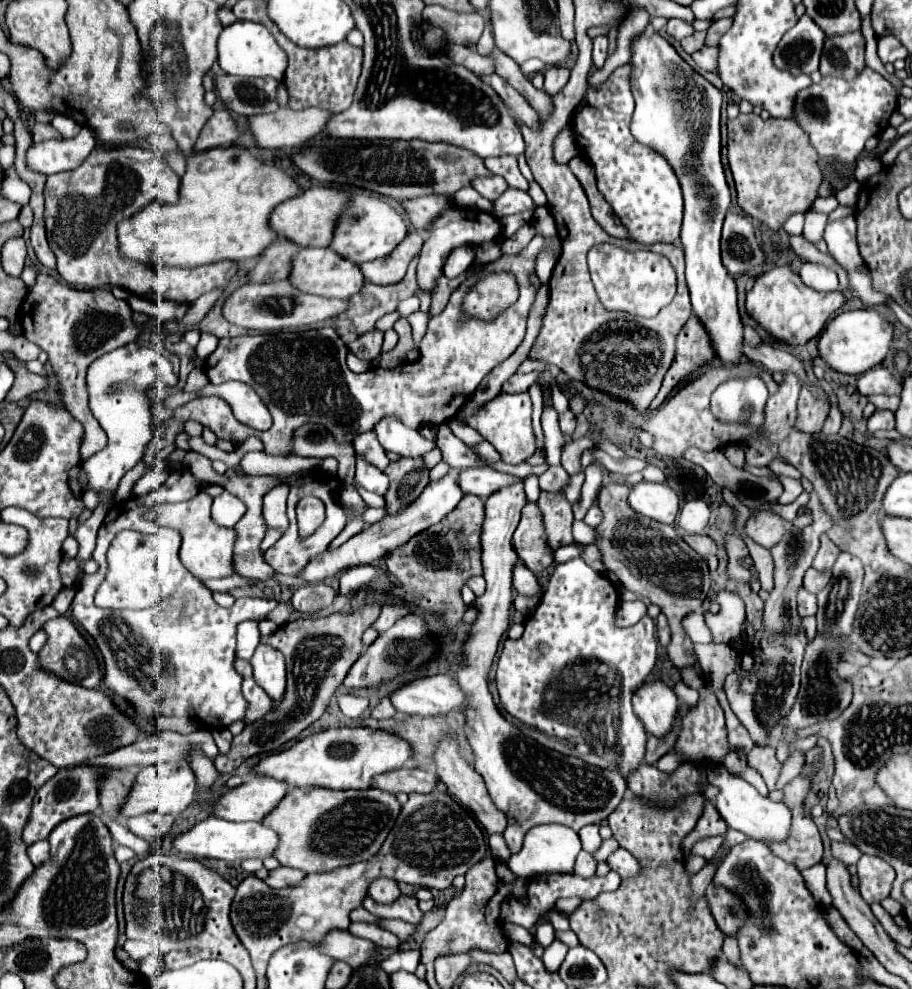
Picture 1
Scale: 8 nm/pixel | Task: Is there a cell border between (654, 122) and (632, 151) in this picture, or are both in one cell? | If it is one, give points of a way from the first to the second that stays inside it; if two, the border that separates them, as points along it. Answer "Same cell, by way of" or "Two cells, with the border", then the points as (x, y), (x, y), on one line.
Two cells, with the border (631, 91), (634, 97), (634, 113), (630, 124), (631, 133), (641, 145), (646, 145), (649, 149), (654, 149), (657, 153), (662, 154), (671, 166)

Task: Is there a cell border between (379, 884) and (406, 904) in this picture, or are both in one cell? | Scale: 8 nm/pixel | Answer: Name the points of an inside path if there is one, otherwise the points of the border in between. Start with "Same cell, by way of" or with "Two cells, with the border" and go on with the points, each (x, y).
Two cells, with the border (368, 896), (371, 896), (375, 901), (378, 901), (380, 904), (392, 904), (393, 901), (396, 901), (396, 898), (399, 898), (402, 895)

